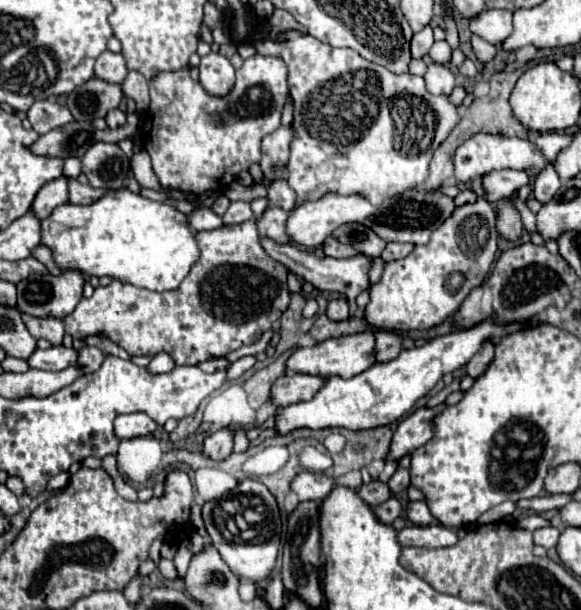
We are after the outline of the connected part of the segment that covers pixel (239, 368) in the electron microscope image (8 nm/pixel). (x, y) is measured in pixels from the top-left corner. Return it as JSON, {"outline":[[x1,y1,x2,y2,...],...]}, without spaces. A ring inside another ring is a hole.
{"outline":[[242,357,242,359,238,359,238,361,234,361,232,365,230,365,230,369,228,369,228,379,230,381,234,381,234,379,238,379,238,377,242,377,252,365,256,363,256,359,254,357]]}

